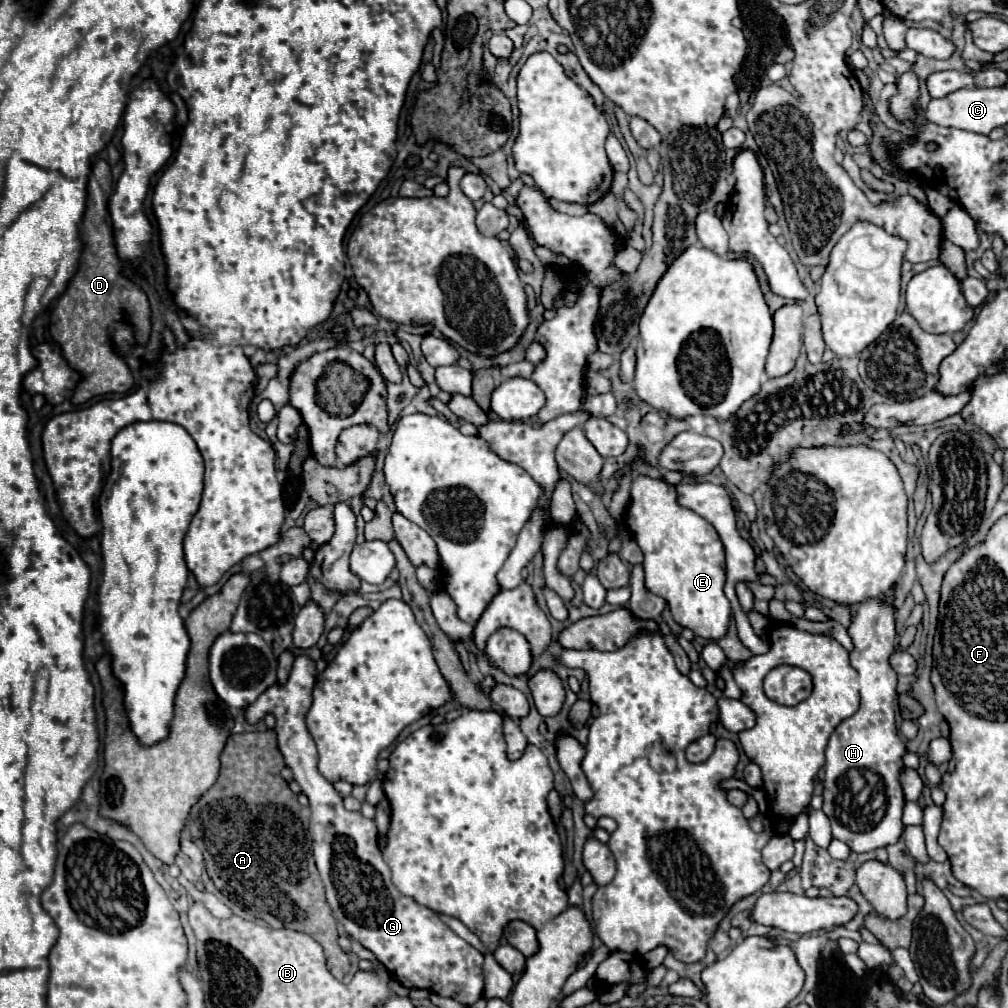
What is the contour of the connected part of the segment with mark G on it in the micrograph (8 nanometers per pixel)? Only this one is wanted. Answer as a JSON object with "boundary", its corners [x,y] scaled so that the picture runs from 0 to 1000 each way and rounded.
{"boundary":[[[298,650],[290,660],[286,676],[282,680],[272,678],[266,682],[266,686],[262,686],[254,697],[242,701],[242,711],[248,719],[260,715],[266,707],[274,711],[276,743],[284,761],[290,763],[292,775],[308,793],[312,852],[323,880],[325,898],[343,924],[363,941],[367,941],[397,977],[405,981],[425,981],[466,999],[478,989],[480,983],[480,947],[456,932],[442,916],[435,912],[429,902],[413,896],[409,890],[399,888],[389,878],[387,860],[381,856],[373,836],[373,816],[363,813],[359,807],[343,805],[331,779],[325,777],[313,761],[315,745],[302,717],[302,709],[310,699],[312,676],[313,658],[306,650]]]}

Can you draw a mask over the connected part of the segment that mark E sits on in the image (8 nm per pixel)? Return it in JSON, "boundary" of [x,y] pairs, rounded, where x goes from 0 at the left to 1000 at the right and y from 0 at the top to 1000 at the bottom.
{"boundary":[[[631,471],[627,477],[621,523],[639,549],[641,582],[655,590],[673,620],[698,634],[714,634],[720,628],[724,598],[718,598],[718,541],[712,527],[690,507],[675,503],[671,483],[643,471]]]}

